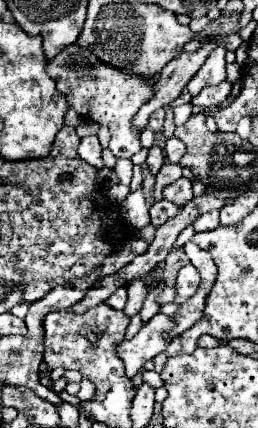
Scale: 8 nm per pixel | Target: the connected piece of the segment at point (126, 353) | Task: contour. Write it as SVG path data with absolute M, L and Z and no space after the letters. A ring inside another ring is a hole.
M156 314L146 326L142 326L142 330L132 340L124 340L122 344L116 346L116 352L124 362L128 378L134 378L148 360L166 350L168 340L162 336L162 332L172 328L174 328L172 318Z

